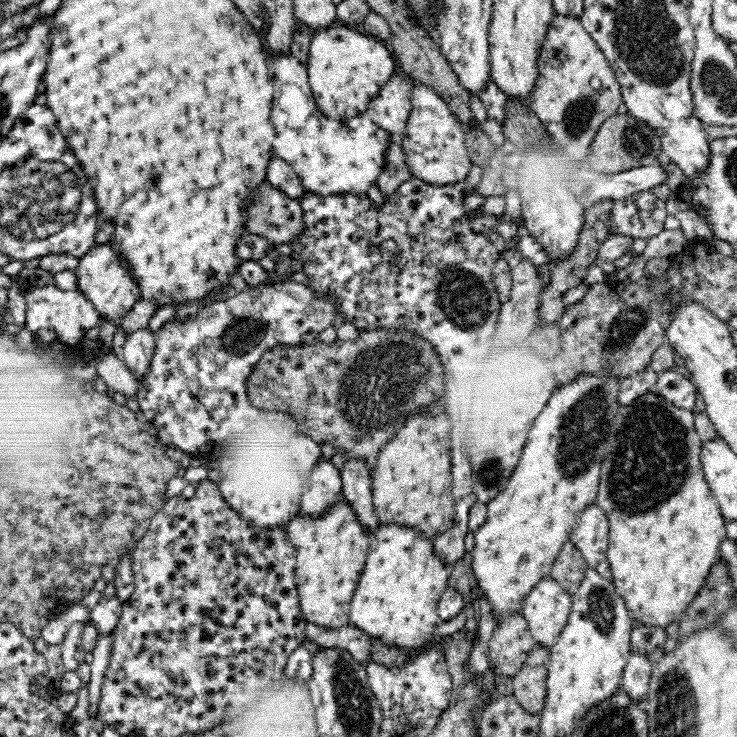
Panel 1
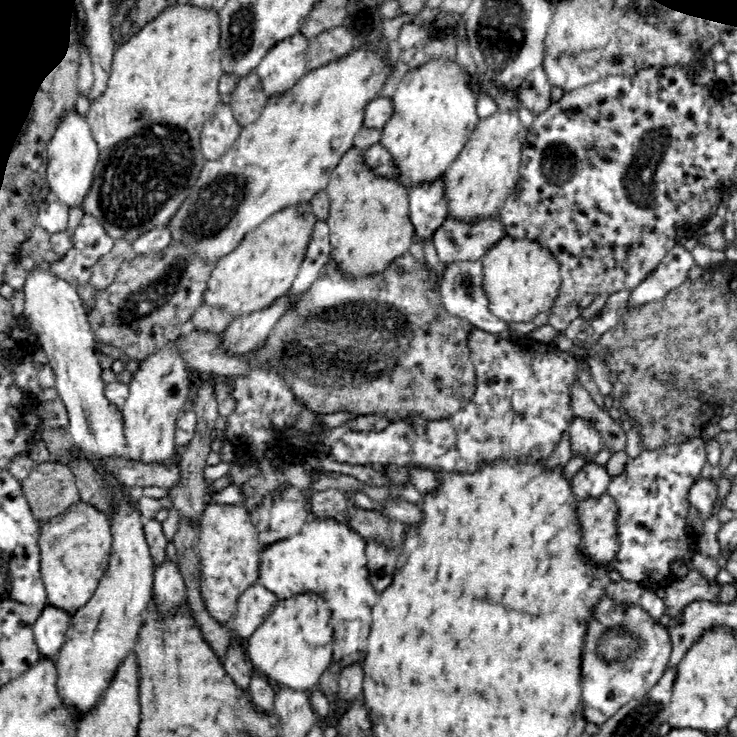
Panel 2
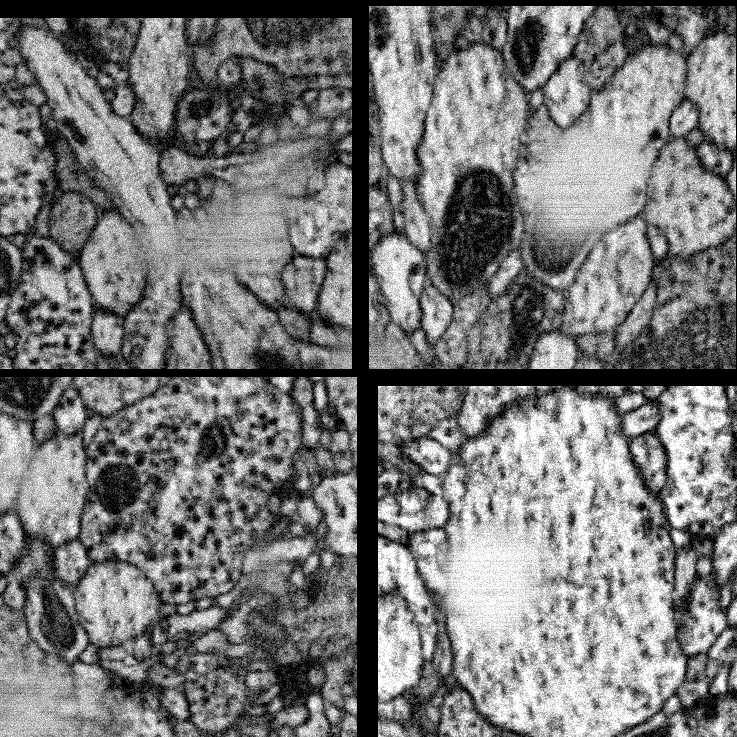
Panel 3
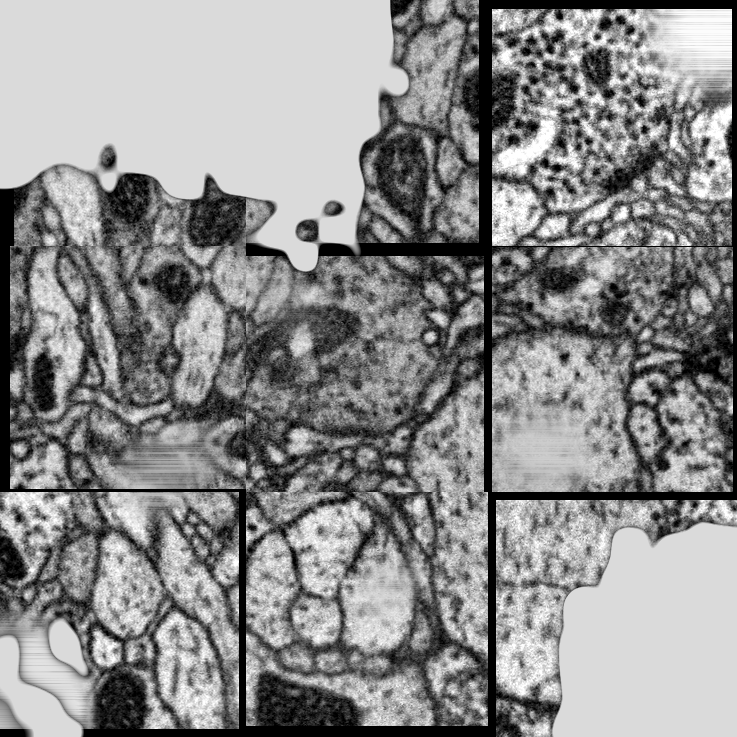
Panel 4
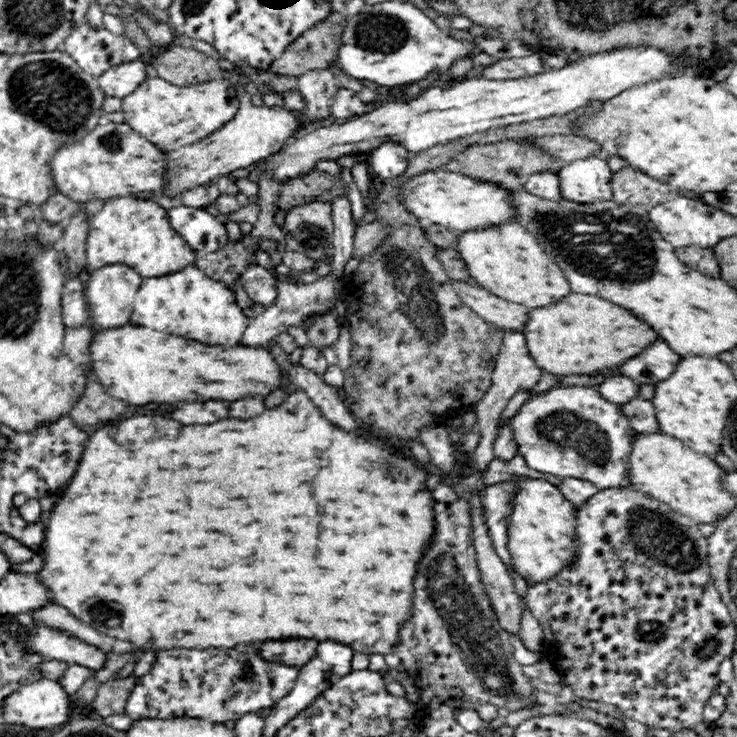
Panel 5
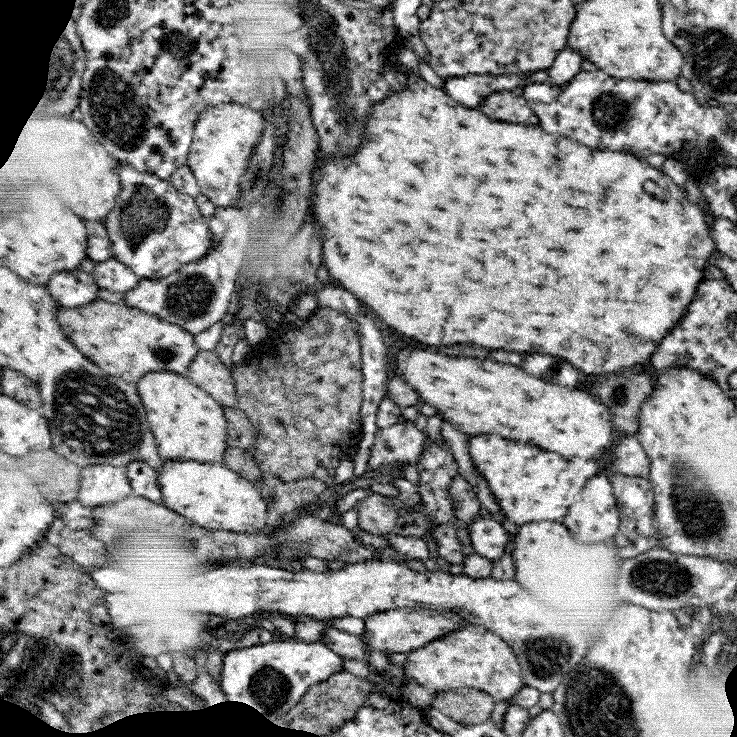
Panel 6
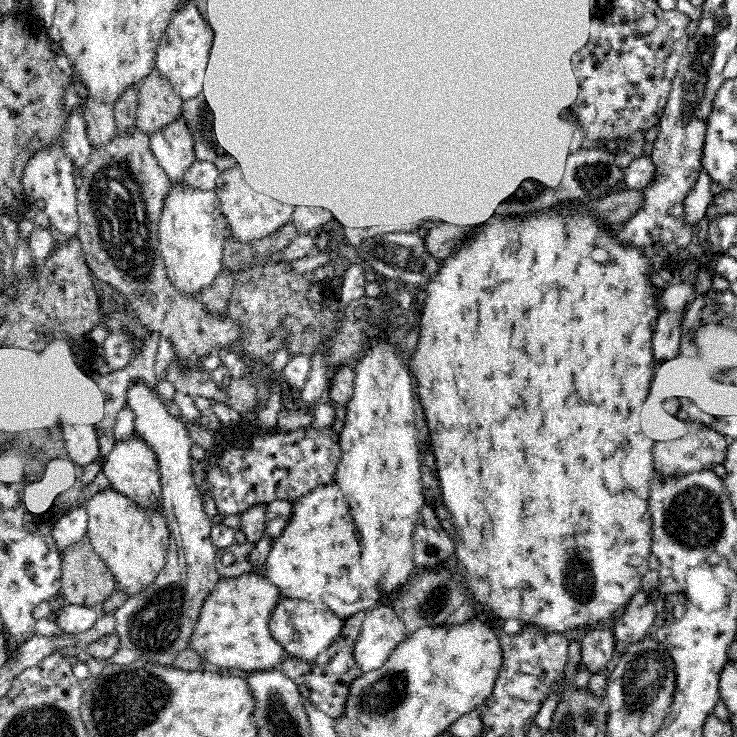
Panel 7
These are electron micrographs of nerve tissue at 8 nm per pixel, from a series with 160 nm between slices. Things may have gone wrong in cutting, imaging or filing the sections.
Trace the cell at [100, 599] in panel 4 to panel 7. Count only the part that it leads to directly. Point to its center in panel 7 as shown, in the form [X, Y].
[133, 541]

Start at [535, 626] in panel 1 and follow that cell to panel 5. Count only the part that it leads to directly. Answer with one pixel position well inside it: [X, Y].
[684, 221]

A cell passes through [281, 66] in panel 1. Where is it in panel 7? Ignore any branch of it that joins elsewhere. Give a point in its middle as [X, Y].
[318, 558]

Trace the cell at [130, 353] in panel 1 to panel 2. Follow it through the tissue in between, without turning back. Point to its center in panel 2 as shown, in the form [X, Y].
[586, 441]

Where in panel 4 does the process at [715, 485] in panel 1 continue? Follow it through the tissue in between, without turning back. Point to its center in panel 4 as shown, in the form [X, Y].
[55, 353]

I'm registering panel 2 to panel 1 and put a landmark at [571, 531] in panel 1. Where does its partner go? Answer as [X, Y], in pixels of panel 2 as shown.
[235, 146]

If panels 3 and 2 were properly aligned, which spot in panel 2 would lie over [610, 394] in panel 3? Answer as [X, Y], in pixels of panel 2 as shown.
[590, 438]

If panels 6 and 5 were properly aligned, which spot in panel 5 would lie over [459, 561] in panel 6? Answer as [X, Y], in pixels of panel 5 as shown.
[231, 207]

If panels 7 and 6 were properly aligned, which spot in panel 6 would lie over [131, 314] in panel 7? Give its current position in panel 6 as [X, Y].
[234, 572]

